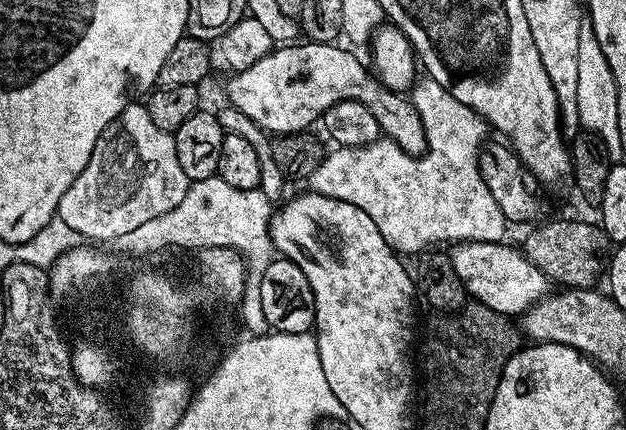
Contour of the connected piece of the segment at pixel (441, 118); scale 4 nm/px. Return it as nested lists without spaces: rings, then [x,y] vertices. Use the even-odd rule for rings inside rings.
[[[427,76],[421,77],[418,84],[413,85],[410,101],[418,108],[418,116],[422,116],[422,124],[426,128],[428,149],[423,154],[419,157],[410,155],[394,144],[394,140],[383,136],[366,146],[332,148],[306,179],[307,189],[313,194],[330,196],[334,200],[354,204],[354,208],[362,208],[362,212],[366,212],[366,216],[378,224],[378,232],[382,232],[386,244],[404,256],[419,255],[437,244],[444,244],[440,242],[504,242],[506,223],[502,208],[498,208],[494,196],[490,196],[490,188],[486,188],[482,180],[476,159],[482,145],[480,130],[487,129],[487,122],[480,114],[462,104],[462,100],[454,100],[454,96],[450,96],[442,84]]]

